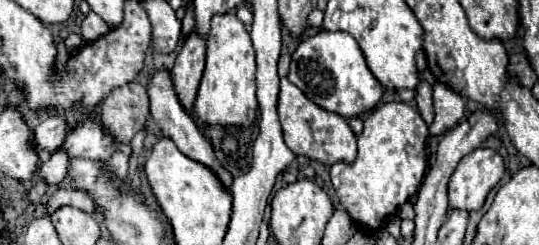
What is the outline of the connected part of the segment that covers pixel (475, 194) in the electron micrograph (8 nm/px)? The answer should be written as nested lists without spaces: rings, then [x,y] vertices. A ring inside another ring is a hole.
[[[474,149],[460,159],[448,181],[450,207],[464,211],[480,209],[502,175],[504,159],[494,149]]]

